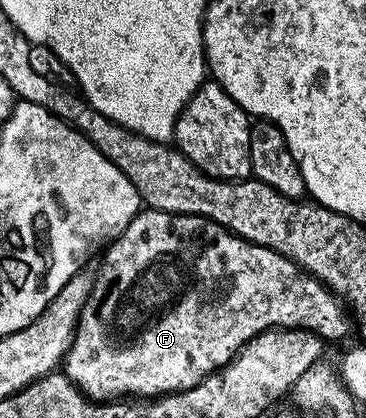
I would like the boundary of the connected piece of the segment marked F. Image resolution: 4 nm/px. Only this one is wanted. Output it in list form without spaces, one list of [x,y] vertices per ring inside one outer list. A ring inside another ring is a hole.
[[[147,207],[141,208],[136,218],[126,227],[126,231],[122,231],[122,235],[111,242],[103,253],[104,262],[101,263],[100,270],[95,270],[92,290],[80,312],[80,321],[76,325],[72,345],[68,348],[68,354],[64,356],[62,362],[62,372],[65,376],[69,377],[77,388],[93,401],[110,402],[113,399],[124,398],[155,399],[167,397],[169,393],[180,393],[184,389],[194,387],[199,381],[215,373],[217,369],[223,369],[224,366],[229,365],[245,343],[267,329],[309,329],[328,343],[340,341],[348,333],[350,317],[345,306],[340,298],[330,292],[317,277],[313,277],[311,273],[305,273],[300,266],[272,249],[243,241],[241,237],[237,237],[235,233],[229,233],[219,223],[210,221],[207,217],[195,217],[192,213],[167,213]]]

